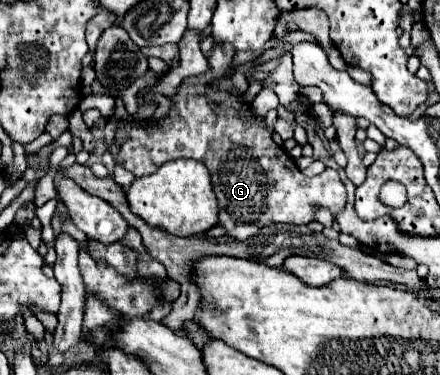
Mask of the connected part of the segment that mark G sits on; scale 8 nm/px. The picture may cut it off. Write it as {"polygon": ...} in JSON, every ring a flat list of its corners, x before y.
{"polygon":[[233,47,213,49,209,55,209,71,185,79,179,85,179,91,171,97,173,109,159,121,159,131,145,137,145,127,133,127,131,117,121,119,119,125,129,131,129,141,119,149,117,163,135,177,143,177,155,173,171,159,199,159,213,179,213,191,219,201,219,225,225,229,225,235,237,241,257,235,261,227,273,221,309,225,321,209,329,209,333,217,339,215,345,207,347,191,335,169,305,177,287,151,273,143,271,129,263,127,263,119,241,101,241,91,211,91,207,87,229,71,233,55]]}

